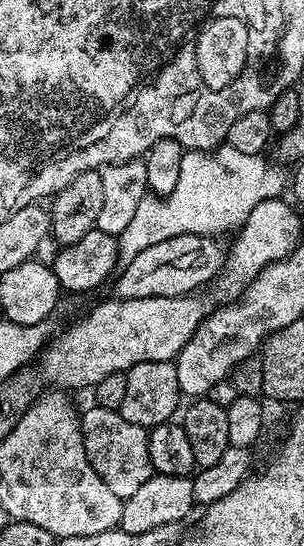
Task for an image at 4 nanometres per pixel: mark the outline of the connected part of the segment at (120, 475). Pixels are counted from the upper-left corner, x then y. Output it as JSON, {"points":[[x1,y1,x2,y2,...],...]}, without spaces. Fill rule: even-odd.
{"points":[[91,405,91,410,83,409,80,417,82,419,82,449,88,456,92,468,96,468,98,475,125,500,132,496,132,492,138,491,144,485,144,480,153,476,152,460,148,456,148,440,146,439,147,427,128,424,124,416,117,410,100,408]]}

